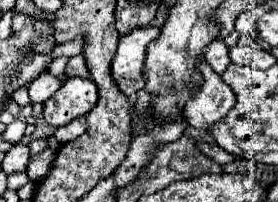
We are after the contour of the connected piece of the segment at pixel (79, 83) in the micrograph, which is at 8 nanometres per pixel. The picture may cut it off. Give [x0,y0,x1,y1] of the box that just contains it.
[44,77,98,127]

